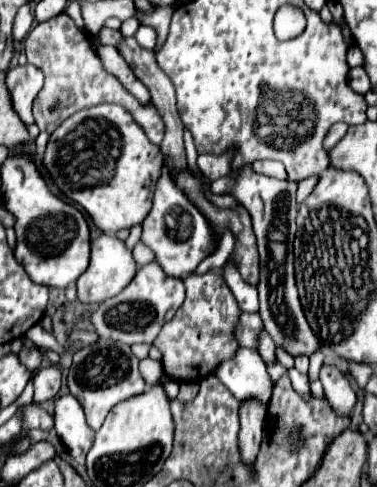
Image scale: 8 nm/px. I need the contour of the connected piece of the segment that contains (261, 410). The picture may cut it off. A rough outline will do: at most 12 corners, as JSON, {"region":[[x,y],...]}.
{"region":[[257,401],[239,409],[239,455],[253,469],[265,407]]}

